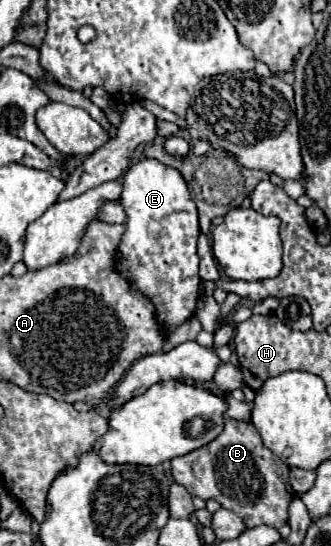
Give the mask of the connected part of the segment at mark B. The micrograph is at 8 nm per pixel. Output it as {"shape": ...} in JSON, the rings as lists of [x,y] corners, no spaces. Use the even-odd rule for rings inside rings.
{"shape":[[[226,419],[224,431],[208,445],[172,459],[172,477],[184,485],[192,497],[214,499],[224,509],[242,517],[248,527],[270,525],[280,529],[288,523],[288,505],[294,497],[290,489],[290,469],[262,445],[260,433],[248,421]]]}

